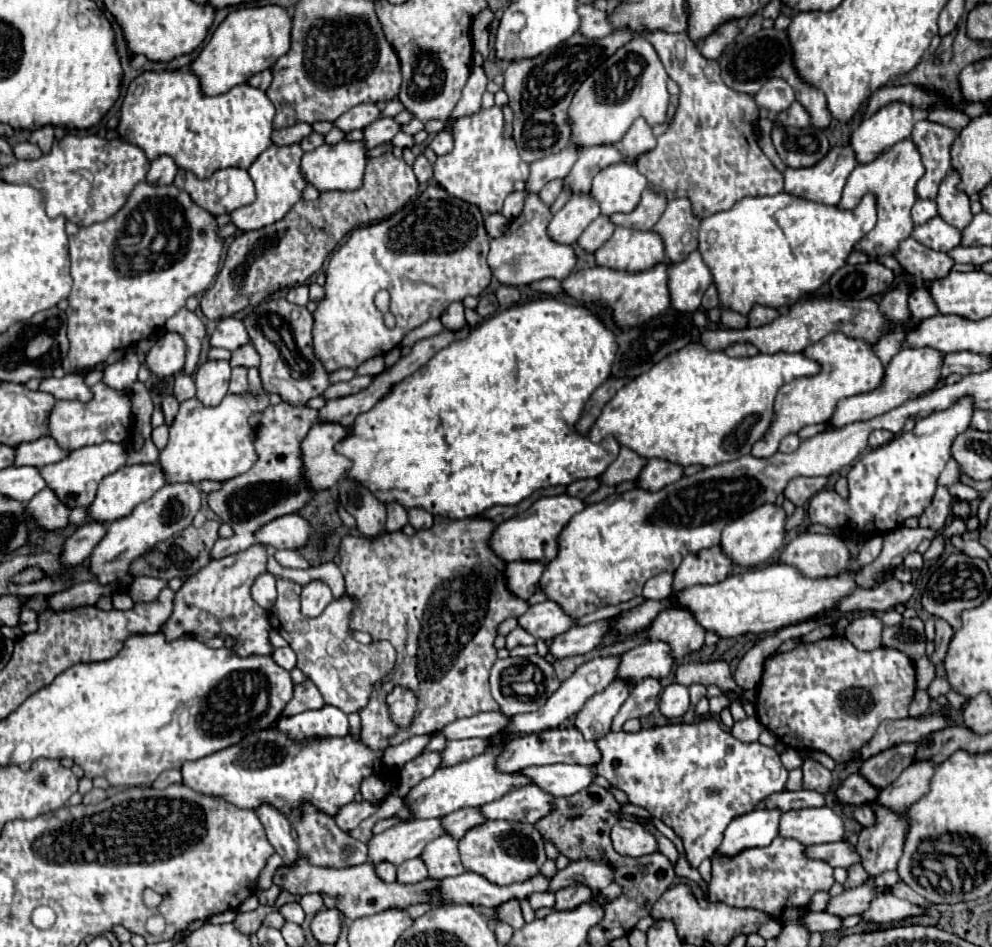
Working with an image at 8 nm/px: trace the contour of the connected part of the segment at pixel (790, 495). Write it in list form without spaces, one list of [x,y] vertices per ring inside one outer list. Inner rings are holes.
[[[795,477],[789,481],[789,485],[783,489],[783,495],[793,505],[805,505],[809,499],[819,493],[827,485],[827,477]]]

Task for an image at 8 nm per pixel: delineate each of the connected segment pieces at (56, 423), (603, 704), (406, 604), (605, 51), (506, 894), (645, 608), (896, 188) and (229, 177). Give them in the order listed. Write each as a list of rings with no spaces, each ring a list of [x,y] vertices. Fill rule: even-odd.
[[[102,381],[90,388],[93,398],[87,403],[81,401],[55,401],[53,413],[49,417],[49,435],[61,445],[61,449],[75,451],[85,445],[95,445],[103,441],[115,441],[125,445],[131,435],[131,401],[125,393],[111,389]]]
[[[613,681],[605,691],[593,695],[575,715],[573,727],[583,733],[587,741],[597,741],[609,733],[611,721],[623,701],[629,697],[631,687],[623,681]]]
[[[437,515],[431,529],[421,529],[413,537],[407,537],[403,531],[381,533],[375,539],[343,537],[341,573],[347,593],[357,599],[357,609],[353,609],[349,617],[349,627],[369,633],[375,641],[387,639],[397,649],[397,665],[389,681],[375,687],[369,705],[361,711],[361,741],[365,741],[369,749],[387,749],[409,737],[439,731],[455,719],[499,709],[489,691],[489,669],[497,659],[497,649],[493,647],[497,637],[495,629],[507,617],[521,617],[527,611],[527,603],[507,589],[503,575],[507,563],[487,545],[493,529],[495,525],[487,519],[453,521]],[[395,687],[405,687],[417,697],[417,717],[413,717],[405,729],[397,729],[389,717],[387,695]]]
[[[617,29],[603,39],[587,39],[581,33],[563,41],[555,51],[543,53],[541,57],[509,63],[505,75],[505,93],[509,107],[513,109],[513,139],[517,151],[525,163],[533,163],[551,153],[559,153],[571,143],[571,125],[567,119],[569,103],[579,85],[619,47],[629,43],[633,33],[629,29]]]
[[[463,873],[457,877],[445,877],[441,881],[441,889],[445,889],[445,897],[449,903],[465,903],[465,905],[485,905],[497,907],[513,897],[525,899],[535,891],[547,891],[549,879],[543,875],[535,875],[525,883],[513,883],[507,887],[499,887],[489,883],[485,877],[477,873]]]
[[[767,563],[763,567],[747,569],[745,573],[735,573],[727,577],[721,583],[713,585],[695,585],[689,589],[683,589],[675,593],[673,597],[651,601],[645,599],[637,607],[631,607],[627,611],[621,611],[617,625],[609,629],[611,633],[617,633],[619,637],[629,637],[645,627],[651,625],[651,621],[661,613],[661,609],[667,609],[669,605],[685,605],[701,625],[705,625],[705,631],[713,631],[719,637],[737,637],[745,633],[771,633],[781,627],[789,627],[795,623],[803,623],[811,617],[815,617],[821,611],[829,611],[837,599],[849,595],[857,589],[855,575],[849,571],[843,571],[835,577],[819,577],[809,579],[803,577],[795,567],[783,565],[783,563]]]
[[[903,139],[897,145],[893,145],[889,151],[879,155],[875,161],[867,165],[857,165],[853,173],[847,179],[847,185],[843,189],[843,197],[839,201],[839,209],[855,209],[865,193],[873,193],[877,199],[877,227],[865,235],[855,249],[869,255],[871,259],[879,255],[893,255],[899,249],[899,243],[907,239],[913,231],[913,219],[911,219],[911,207],[917,201],[915,195],[915,183],[923,177],[925,167],[921,163],[921,155],[917,153],[917,147],[911,139]]]
[[[239,167],[219,169],[207,179],[199,179],[191,171],[179,169],[173,185],[185,189],[189,197],[193,197],[193,203],[213,215],[231,213],[237,207],[255,201],[253,179],[249,177],[247,169]]]

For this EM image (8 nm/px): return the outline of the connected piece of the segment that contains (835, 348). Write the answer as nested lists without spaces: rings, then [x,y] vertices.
[[[829,333],[821,341],[803,349],[803,353],[805,353],[805,357],[813,357],[813,361],[817,361],[821,365],[821,371],[813,377],[795,379],[779,389],[779,393],[775,397],[773,425],[769,427],[765,437],[761,437],[761,441],[757,441],[753,445],[753,451],[751,451],[753,457],[775,455],[777,447],[785,435],[797,433],[799,429],[803,429],[807,425],[817,425],[817,423],[829,421],[829,417],[833,415],[833,411],[841,399],[859,395],[859,393],[869,393],[869,391],[877,389],[883,381],[885,369],[883,369],[881,361],[873,355],[871,345],[861,339],[853,339],[843,333]]]

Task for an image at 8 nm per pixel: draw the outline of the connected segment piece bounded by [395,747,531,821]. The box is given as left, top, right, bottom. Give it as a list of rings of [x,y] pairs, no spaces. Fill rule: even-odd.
[[[489,747],[489,749],[485,749],[485,753],[473,757],[471,761],[463,761],[453,767],[437,769],[437,773],[433,773],[429,779],[421,781],[421,783],[417,783],[403,799],[403,805],[409,807],[409,813],[395,815],[395,817],[401,821],[409,821],[409,817],[445,817],[463,807],[481,807],[489,801],[495,801],[513,787],[529,785],[531,781],[521,773],[501,773],[495,769],[495,759],[497,759],[499,751],[501,751],[501,747]]]

